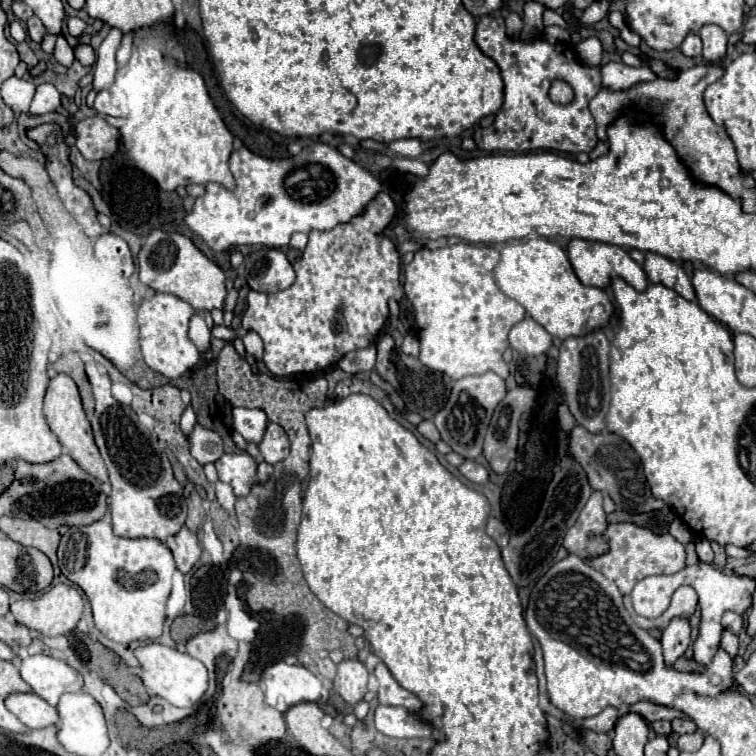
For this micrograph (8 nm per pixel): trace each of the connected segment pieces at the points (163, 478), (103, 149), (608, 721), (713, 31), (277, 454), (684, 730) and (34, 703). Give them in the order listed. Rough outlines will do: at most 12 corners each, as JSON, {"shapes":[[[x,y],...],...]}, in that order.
{"shapes":[[[86,360],[94,440],[122,538],[176,536],[182,486],[136,412]],[[102,116],[80,120],[76,148],[88,160],[108,159],[120,134]],[[610,706],[582,726],[594,732],[612,732],[618,710]],[[704,26],[704,60],[720,62],[726,56],[728,34],[718,26]],[[268,424],[260,442],[272,466],[288,456],[288,436],[282,426]],[[676,718],[672,730],[676,734],[696,732],[696,724],[688,718]],[[10,694],[6,708],[30,730],[58,724],[54,706],[36,694]]]}

